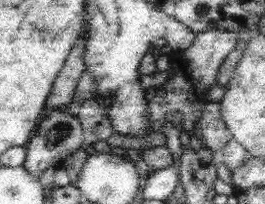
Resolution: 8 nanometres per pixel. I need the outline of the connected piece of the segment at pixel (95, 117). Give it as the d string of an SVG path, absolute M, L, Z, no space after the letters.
M95 99L83 103L79 107L79 115L77 117L81 121L81 127L83 127L83 133L85 133L85 141L83 141L83 147L77 149L71 157L67 157L63 161L63 165L61 165L61 167L67 169L73 187L75 187L75 181L77 181L85 161L89 159L89 153L85 149L91 147L93 143L107 141L111 135L115 135L113 123L111 123L111 119L107 119L107 111L103 107L99 107L99 103Z

